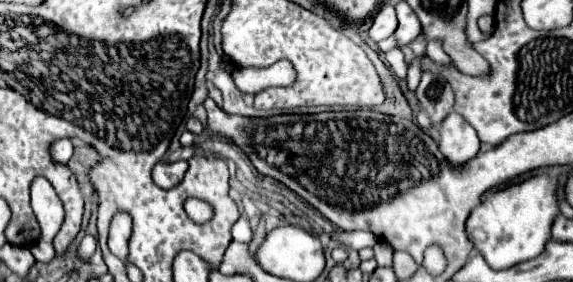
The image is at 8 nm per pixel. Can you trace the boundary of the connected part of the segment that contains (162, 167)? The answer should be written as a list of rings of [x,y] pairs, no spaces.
[[[160,161],[152,169],[152,181],[162,189],[170,189],[182,181],[186,171],[188,171],[188,161],[176,161],[176,163]]]

